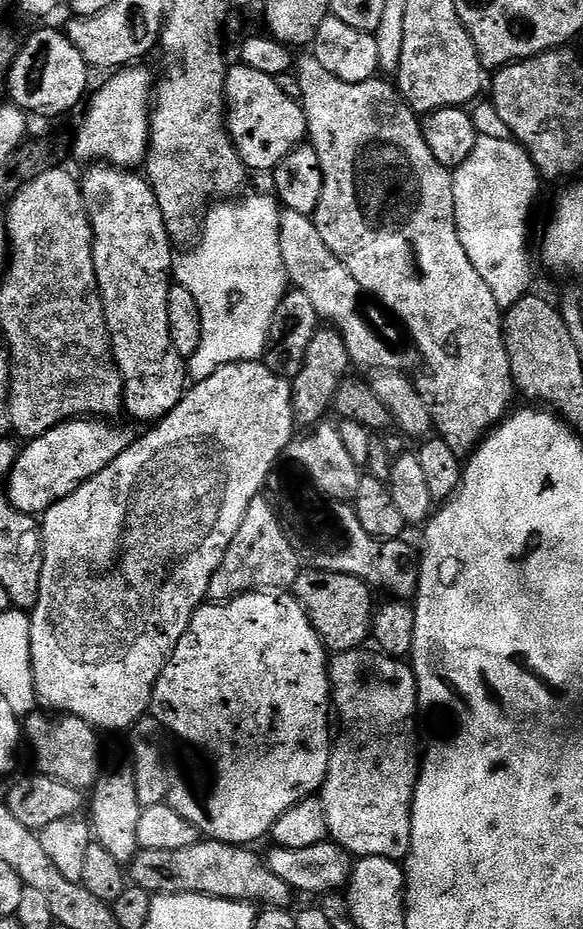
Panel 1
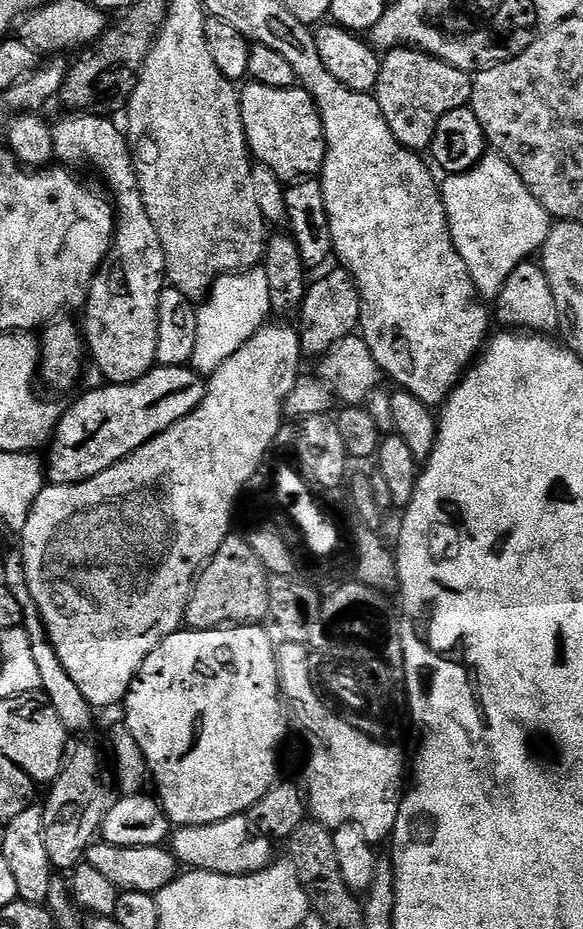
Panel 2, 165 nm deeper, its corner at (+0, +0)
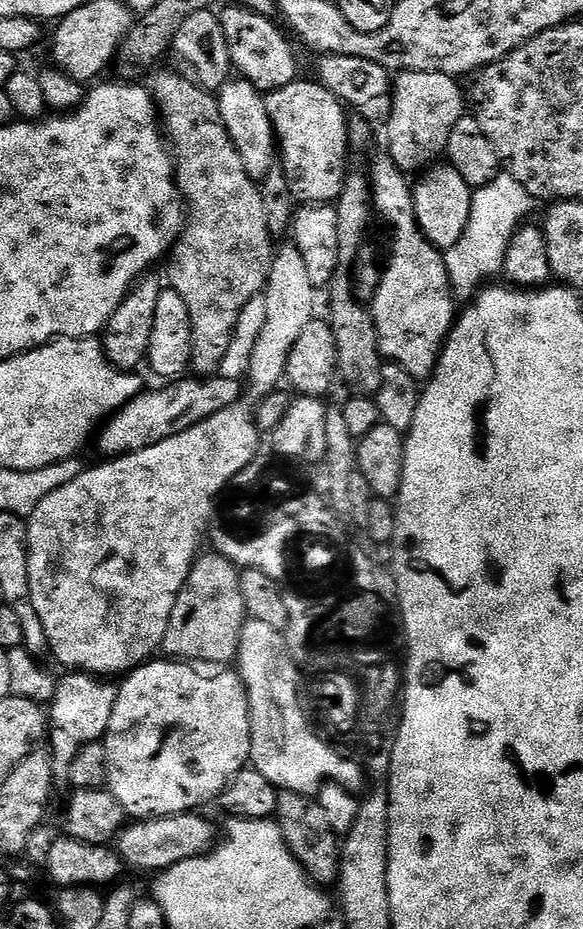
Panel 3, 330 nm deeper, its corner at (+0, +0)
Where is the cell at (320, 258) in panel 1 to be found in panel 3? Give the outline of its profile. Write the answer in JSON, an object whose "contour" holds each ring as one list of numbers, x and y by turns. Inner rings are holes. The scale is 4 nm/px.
{"contour":[[232,78,218,89,218,103,220,121,226,126,242,158,242,166,246,166,246,174,250,174,250,178,257,182,264,181,278,158,278,141,270,122,265,93,256,89,248,80]]}

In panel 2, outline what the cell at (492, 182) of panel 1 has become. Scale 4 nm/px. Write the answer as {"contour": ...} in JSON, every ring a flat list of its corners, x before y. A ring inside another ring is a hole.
{"contour":[[489,151,470,170,449,175,445,180,448,181,443,181,440,184,440,197,444,199,444,212,448,216,448,225,450,226,450,234,452,235,454,246,458,250,462,262,466,262,466,270,470,270,470,278,474,278,474,286,479,290,481,297,488,302,495,301,496,295,502,290,502,286,509,274,519,264,531,261,539,253,540,249,544,247,546,238,552,229,554,218,542,206,542,202,538,202,538,198,534,198,534,194,530,194,530,190,526,190,526,182,522,182,522,178,518,178,518,170,514,170,514,166,510,166,510,162,506,162,506,158,502,158,496,152]]}

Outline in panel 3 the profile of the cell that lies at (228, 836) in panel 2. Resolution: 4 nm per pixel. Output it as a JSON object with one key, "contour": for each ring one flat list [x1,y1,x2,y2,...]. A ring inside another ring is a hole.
{"contour":[[185,814,183,816,161,816,154,820,137,820,129,823,121,831,118,839,115,841,115,851,119,852,121,861,132,868,141,868,144,872,159,874,165,868,173,868,178,862,186,862,190,858,198,858,211,852,218,843,218,832,216,828,207,820,204,814]]}

